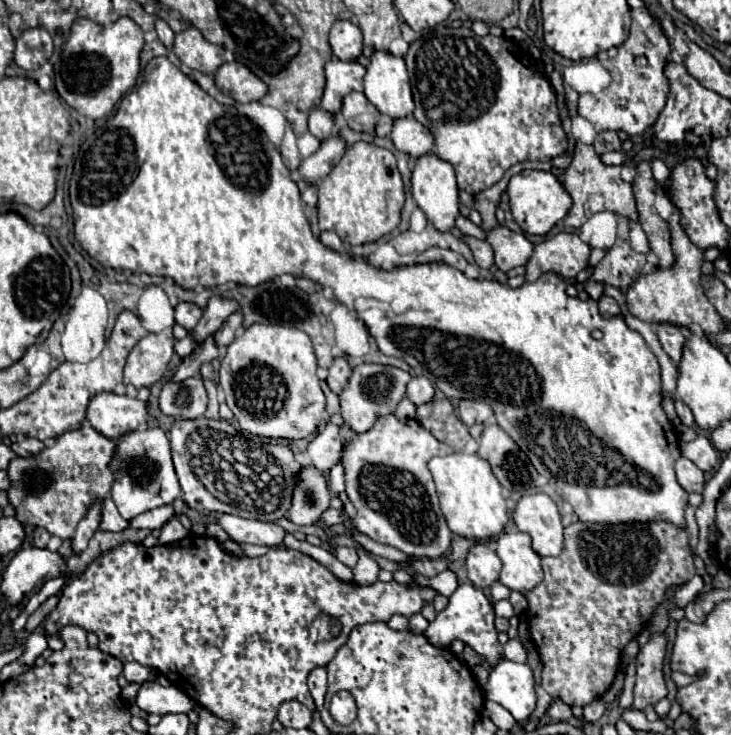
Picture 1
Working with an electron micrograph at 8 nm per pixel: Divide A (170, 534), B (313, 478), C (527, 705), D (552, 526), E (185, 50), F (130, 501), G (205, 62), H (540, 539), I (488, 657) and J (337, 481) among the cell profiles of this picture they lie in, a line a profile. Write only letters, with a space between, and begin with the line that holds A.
A
B
C
D H
E G
F
I
J

